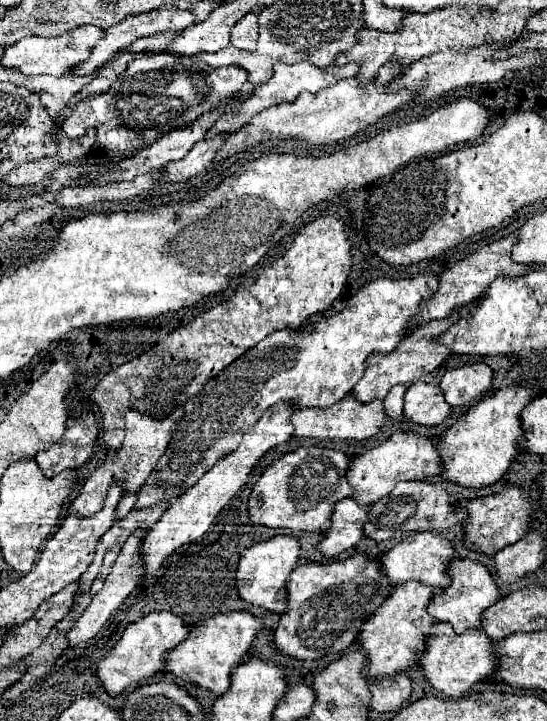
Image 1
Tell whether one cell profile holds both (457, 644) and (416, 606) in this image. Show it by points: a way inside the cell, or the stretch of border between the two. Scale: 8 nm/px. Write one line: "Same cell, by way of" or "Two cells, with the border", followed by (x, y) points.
Two cells, with the border (416, 663), (416, 660), (419, 657), (419, 652), (423, 651), (424, 643), (426, 642), (426, 637), (429, 635), (430, 629), (432, 629), (434, 621)

